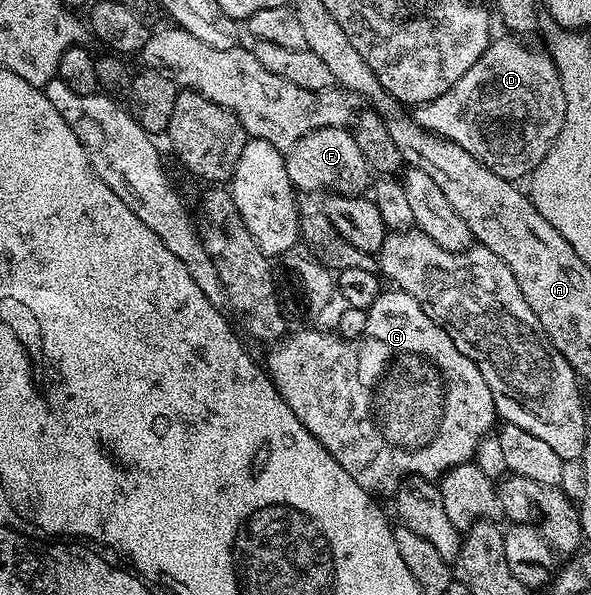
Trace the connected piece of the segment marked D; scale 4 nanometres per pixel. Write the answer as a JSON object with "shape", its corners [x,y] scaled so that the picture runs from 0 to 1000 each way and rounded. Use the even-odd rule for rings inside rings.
{"shape":[[[875,61],[853,62],[836,62],[817,94],[810,94],[750,161],[704,180],[702,203],[739,230],[768,239],[783,255],[797,255],[797,262],[804,262],[810,276],[824,276],[838,296],[882,303],[900,292],[919,262],[926,262],[932,242],[939,242],[946,215],[953,215],[953,195],[959,195],[959,161],[953,161],[953,134],[936,99],[920,82],[900,84]]]}

